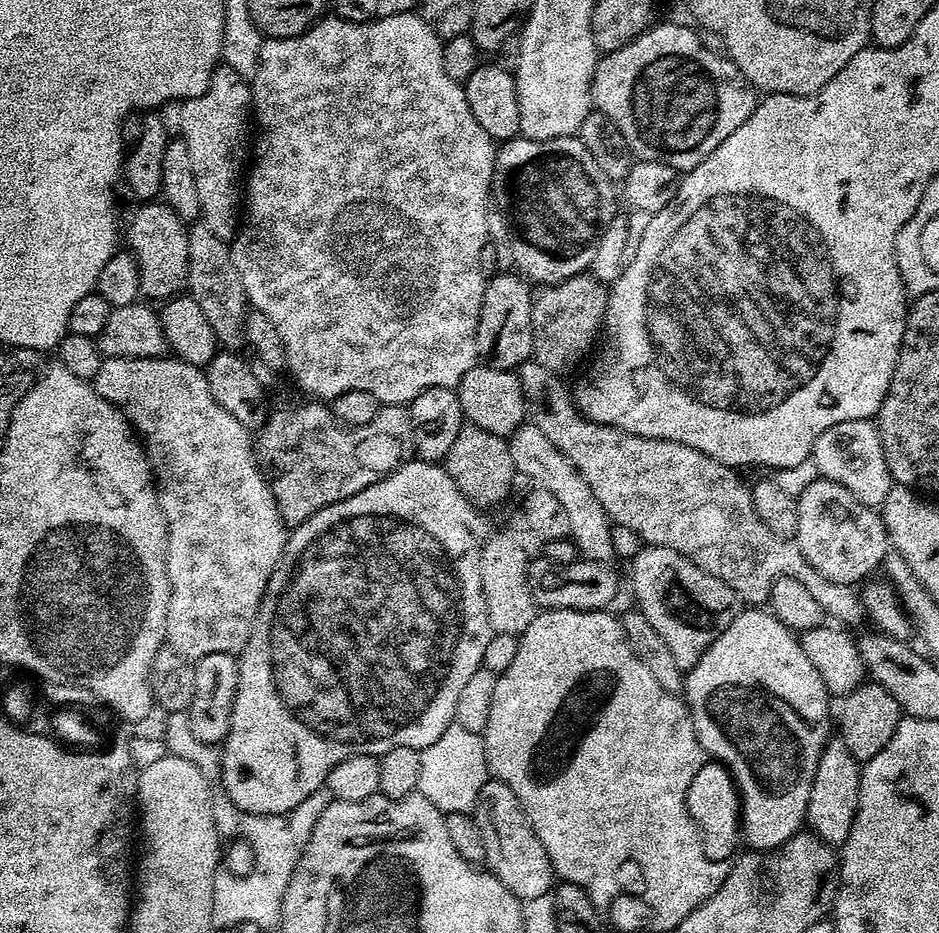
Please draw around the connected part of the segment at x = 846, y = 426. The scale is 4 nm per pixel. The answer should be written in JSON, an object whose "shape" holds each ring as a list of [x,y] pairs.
{"shape":[[[847,420],[830,426],[814,442],[810,459],[816,463],[821,477],[838,482],[858,502],[873,506],[883,505],[886,494],[894,487],[890,470],[882,450],[880,432],[872,420]]]}

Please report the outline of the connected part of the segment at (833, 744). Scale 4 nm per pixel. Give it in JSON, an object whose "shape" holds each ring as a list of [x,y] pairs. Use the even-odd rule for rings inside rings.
{"shape":[[[839,738],[829,739],[818,758],[818,770],[814,770],[806,817],[807,827],[821,843],[842,846],[846,842],[858,810],[861,771],[861,761],[856,760],[850,750],[846,750],[846,742]]]}

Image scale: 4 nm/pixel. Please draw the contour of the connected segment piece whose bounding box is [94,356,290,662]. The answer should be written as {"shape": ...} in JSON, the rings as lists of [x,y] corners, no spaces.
{"shape":[[[110,356],[102,362],[102,366],[98,366],[94,387],[96,393],[109,400],[128,419],[128,423],[138,433],[144,451],[148,453],[148,464],[152,468],[152,478],[156,482],[156,493],[160,499],[162,514],[168,523],[166,570],[172,593],[166,614],[167,647],[174,649],[178,654],[182,654],[187,660],[193,662],[206,658],[206,654],[218,654],[219,652],[239,654],[243,652],[252,633],[252,624],[256,620],[260,603],[266,594],[266,586],[282,558],[284,547],[288,545],[290,535],[284,519],[280,517],[280,511],[272,493],[272,485],[268,483],[265,473],[257,461],[254,440],[249,429],[244,428],[242,422],[238,422],[238,418],[234,418],[234,414],[222,410],[222,406],[218,406],[218,402],[214,402],[214,394],[210,394],[210,382],[205,369],[194,364],[187,364],[185,360],[175,358],[114,358]]]}

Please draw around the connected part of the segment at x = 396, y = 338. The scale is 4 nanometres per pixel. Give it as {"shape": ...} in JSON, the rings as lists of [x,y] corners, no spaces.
{"shape":[[[415,11],[394,14],[390,18],[381,20],[366,20],[357,22],[355,20],[342,20],[339,18],[325,18],[318,24],[312,25],[308,31],[300,36],[290,38],[278,38],[277,40],[265,39],[260,57],[258,58],[258,70],[250,82],[252,90],[252,106],[254,109],[254,120],[261,124],[264,129],[260,132],[260,137],[254,140],[254,159],[246,172],[246,215],[239,225],[236,239],[231,241],[232,257],[234,266],[238,266],[238,274],[242,278],[242,286],[248,295],[249,305],[255,311],[266,314],[266,318],[274,321],[274,326],[278,326],[278,334],[282,334],[282,342],[288,351],[287,371],[292,372],[292,376],[309,392],[309,397],[319,398],[324,402],[332,402],[337,396],[346,394],[348,391],[369,391],[381,405],[399,404],[401,406],[411,405],[418,394],[422,394],[431,388],[455,389],[466,373],[475,368],[478,363],[476,355],[476,335],[478,334],[478,318],[482,310],[482,294],[486,278],[480,269],[480,255],[482,246],[490,243],[488,238],[488,213],[490,211],[490,197],[493,195],[492,173],[496,171],[497,145],[492,137],[478,126],[478,118],[470,114],[470,102],[466,102],[464,85],[461,81],[450,78],[446,74],[446,66],[442,62],[442,50],[444,40],[439,34],[423,20],[422,16]]]}

